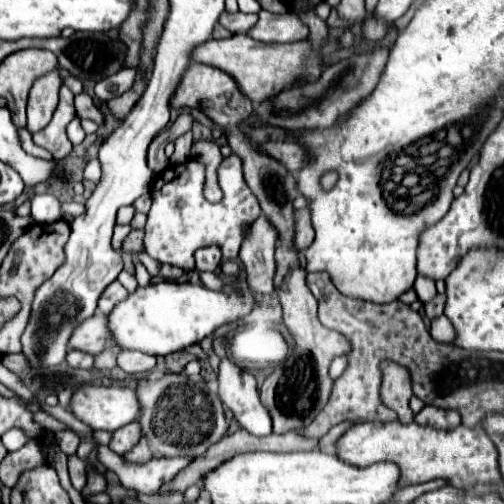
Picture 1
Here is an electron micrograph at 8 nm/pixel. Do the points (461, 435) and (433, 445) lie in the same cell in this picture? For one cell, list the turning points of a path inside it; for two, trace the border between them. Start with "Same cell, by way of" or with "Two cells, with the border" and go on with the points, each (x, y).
Same cell, by way of (449, 446)

